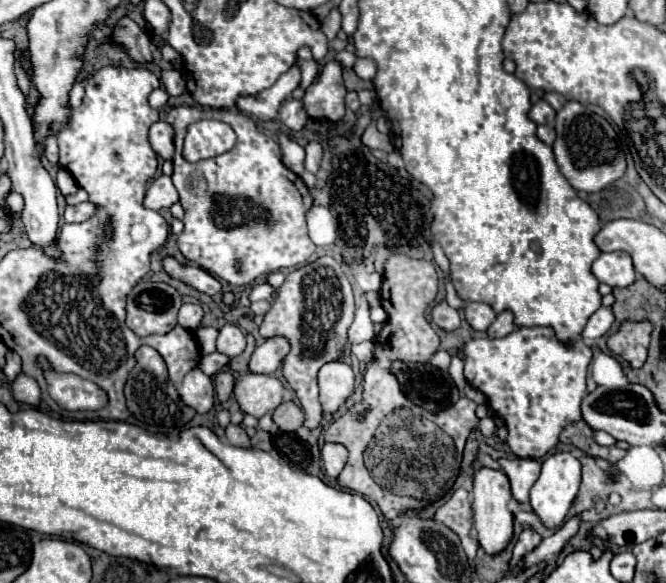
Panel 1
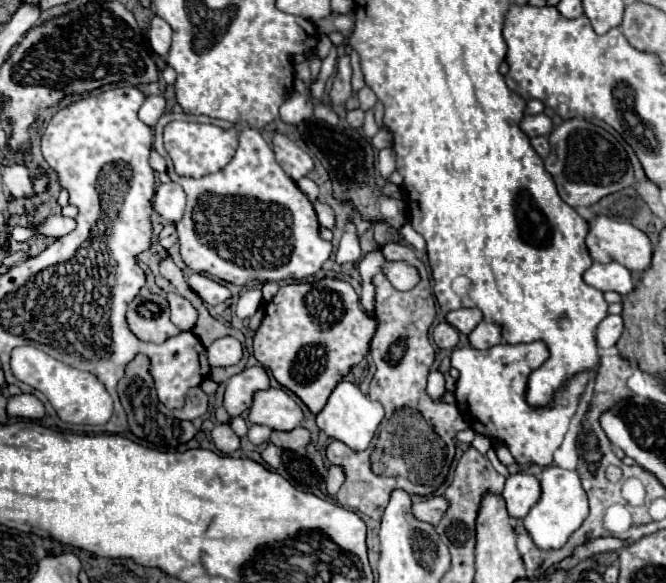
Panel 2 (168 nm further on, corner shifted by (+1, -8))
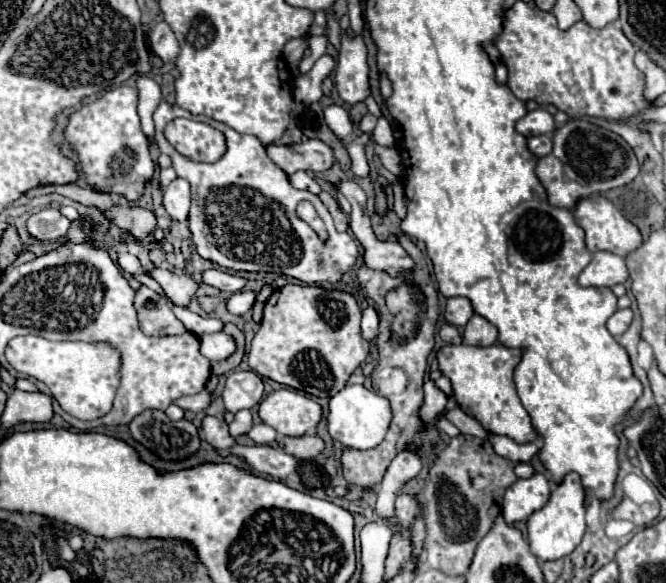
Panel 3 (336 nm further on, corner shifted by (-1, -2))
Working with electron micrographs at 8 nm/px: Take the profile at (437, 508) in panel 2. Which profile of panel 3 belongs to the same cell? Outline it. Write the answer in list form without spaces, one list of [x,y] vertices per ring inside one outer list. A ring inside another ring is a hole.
[[[398,495],[396,503],[394,503],[394,513],[396,517],[400,517],[400,521],[404,525],[410,525],[412,519],[422,511],[422,505],[414,501],[412,495]]]

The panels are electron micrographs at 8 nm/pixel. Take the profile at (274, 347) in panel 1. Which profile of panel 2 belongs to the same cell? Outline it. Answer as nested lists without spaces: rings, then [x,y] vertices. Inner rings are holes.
[[[262,365],[248,367],[242,373],[234,375],[228,381],[226,393],[224,393],[224,407],[230,415],[230,419],[242,415],[250,407],[254,391],[268,389],[268,387],[270,387],[270,377]]]

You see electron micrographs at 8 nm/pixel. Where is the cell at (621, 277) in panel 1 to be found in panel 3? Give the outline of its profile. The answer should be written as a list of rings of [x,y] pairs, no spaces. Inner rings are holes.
[[[596,251],[592,255],[592,261],[580,273],[578,283],[582,287],[612,287],[616,283],[624,283],[626,279],[628,269],[624,257],[610,251]]]

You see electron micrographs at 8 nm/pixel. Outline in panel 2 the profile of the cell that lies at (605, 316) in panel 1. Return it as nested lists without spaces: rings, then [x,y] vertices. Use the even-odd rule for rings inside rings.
[[[608,315],[596,327],[596,345],[602,347],[602,349],[616,345],[618,337],[622,335],[622,329],[624,329],[622,317],[620,315]]]

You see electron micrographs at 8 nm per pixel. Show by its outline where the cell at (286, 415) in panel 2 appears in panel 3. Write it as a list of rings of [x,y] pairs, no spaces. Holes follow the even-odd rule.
[[[284,387],[262,399],[258,415],[278,433],[300,437],[316,429],[322,419],[322,407],[310,397]]]

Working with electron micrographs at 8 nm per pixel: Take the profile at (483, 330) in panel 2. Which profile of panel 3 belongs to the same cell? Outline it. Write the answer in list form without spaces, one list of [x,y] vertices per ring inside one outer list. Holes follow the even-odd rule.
[[[472,315],[472,319],[464,327],[464,343],[466,345],[494,345],[498,341],[498,331],[480,315]]]

